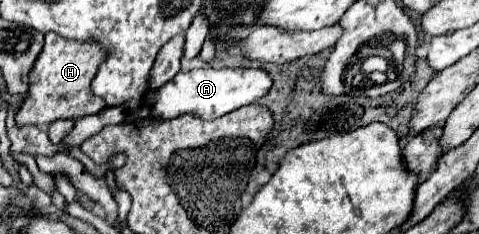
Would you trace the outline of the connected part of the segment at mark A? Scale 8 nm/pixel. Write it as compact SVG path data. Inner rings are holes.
M193 69L189 73L177 73L171 81L167 81L151 107L153 117L159 119L173 119L183 113L193 113L203 119L215 119L225 113L231 113L243 105L257 103L261 97L265 97L273 87L273 77L265 69Z

